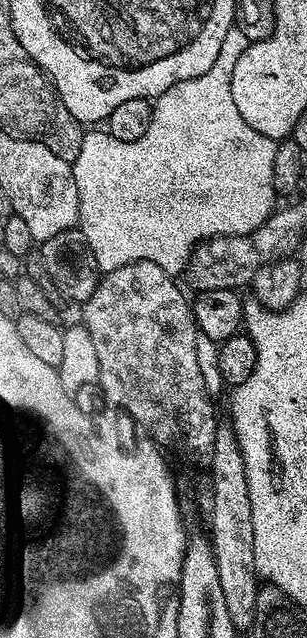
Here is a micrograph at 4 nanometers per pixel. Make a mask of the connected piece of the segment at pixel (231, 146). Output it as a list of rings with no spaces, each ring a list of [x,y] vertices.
[[[235,25],[223,37],[223,45],[219,49],[219,57],[215,57],[215,65],[207,69],[207,73],[199,73],[199,77],[191,77],[191,81],[179,81],[171,85],[163,94],[158,95],[153,103],[153,116],[151,125],[147,125],[147,133],[139,137],[139,141],[119,141],[111,137],[108,130],[89,129],[83,134],[83,145],[75,148],[75,154],[72,156],[73,176],[75,177],[75,189],[79,193],[79,217],[77,222],[79,230],[83,237],[87,237],[87,245],[91,245],[91,253],[95,253],[98,272],[113,271],[116,267],[122,267],[128,263],[134,263],[140,259],[146,259],[152,263],[158,262],[161,255],[161,242],[172,233],[175,238],[193,239],[200,241],[211,239],[215,235],[250,235],[256,231],[263,222],[261,210],[265,207],[265,199],[278,198],[276,189],[273,187],[273,148],[274,140],[263,137],[263,133],[255,133],[243,117],[239,117],[239,109],[235,109],[235,101],[231,97],[231,73],[235,69],[235,61],[249,48],[250,41],[243,37],[243,33]]]

